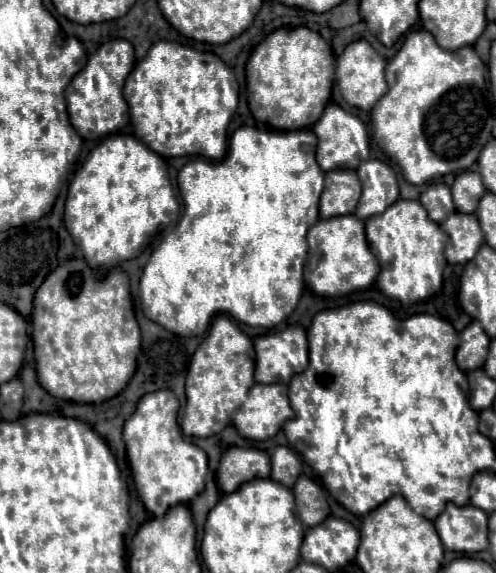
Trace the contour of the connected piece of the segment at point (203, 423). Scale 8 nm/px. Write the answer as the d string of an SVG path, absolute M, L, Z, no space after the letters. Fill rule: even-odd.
M217 316L207 338L195 350L187 372L187 406L181 418L185 436L213 436L229 426L233 412L243 404L253 380L255 356L251 338L239 330L227 316Z

